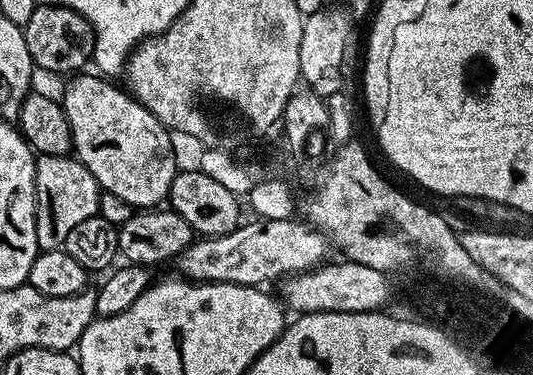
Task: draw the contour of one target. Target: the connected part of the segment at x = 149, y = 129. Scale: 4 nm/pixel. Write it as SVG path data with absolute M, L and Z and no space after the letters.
M91 72L79 73L71 77L66 86L66 91L60 95L60 103L63 112L67 114L67 119L71 126L72 150L79 162L85 164L88 172L96 176L99 187L103 191L120 196L133 208L158 208L170 197L172 180L180 169L180 163L174 159L174 142L171 131L144 108L134 95L127 92L121 85L113 86L113 81Z

